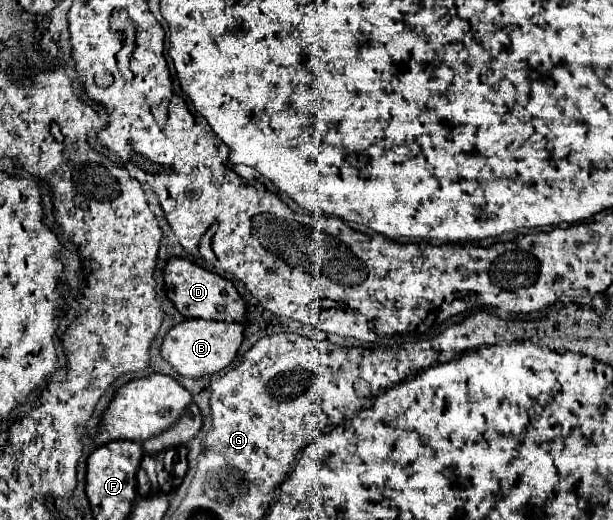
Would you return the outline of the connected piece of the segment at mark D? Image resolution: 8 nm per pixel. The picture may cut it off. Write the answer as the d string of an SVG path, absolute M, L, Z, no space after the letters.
M169 259L165 267L165 283L167 283L167 295L175 303L177 311L185 319L209 319L209 321L239 321L247 323L247 305L235 285L211 271L201 269L199 265L187 261L187 259Z

